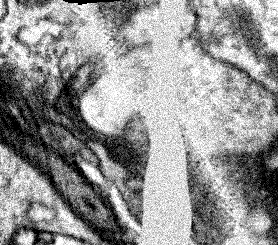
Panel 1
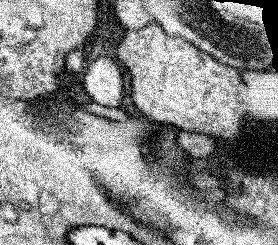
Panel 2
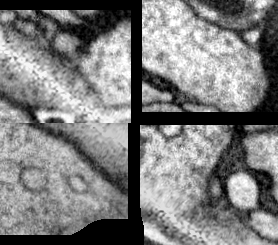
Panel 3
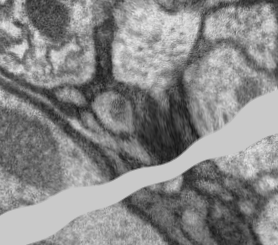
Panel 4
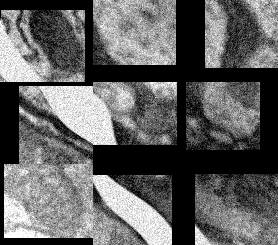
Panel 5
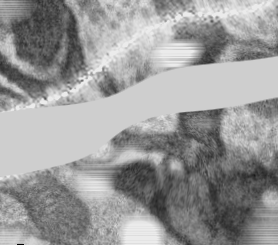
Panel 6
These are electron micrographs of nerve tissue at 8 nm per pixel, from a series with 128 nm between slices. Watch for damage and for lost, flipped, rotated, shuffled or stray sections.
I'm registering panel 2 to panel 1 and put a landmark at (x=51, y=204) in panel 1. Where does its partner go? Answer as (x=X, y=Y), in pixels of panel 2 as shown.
(x=72, y=189)

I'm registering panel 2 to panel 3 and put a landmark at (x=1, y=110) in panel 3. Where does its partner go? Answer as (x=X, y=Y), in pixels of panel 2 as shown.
(x=149, y=240)

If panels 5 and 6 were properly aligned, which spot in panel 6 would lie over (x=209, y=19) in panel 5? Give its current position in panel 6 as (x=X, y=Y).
(x=140, y=11)

